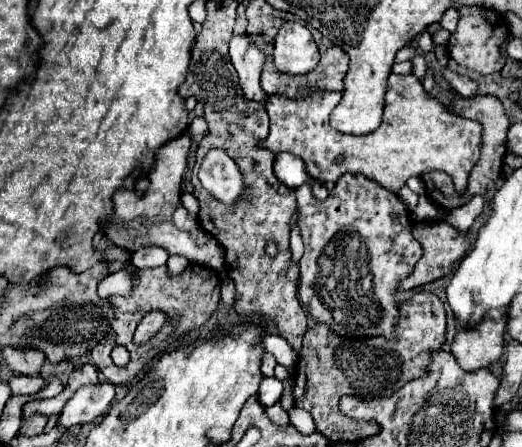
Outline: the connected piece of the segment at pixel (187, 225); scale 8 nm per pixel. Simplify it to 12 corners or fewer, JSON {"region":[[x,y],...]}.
{"region":[[189,134],[161,146],[137,196],[119,190],[103,226],[225,274],[225,250],[181,204]]}

